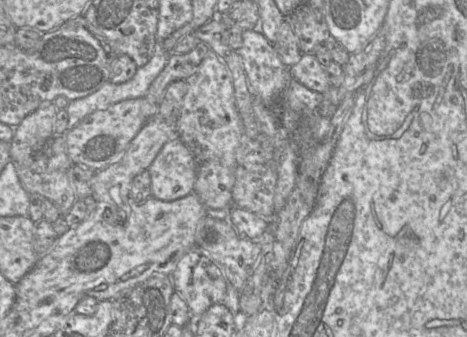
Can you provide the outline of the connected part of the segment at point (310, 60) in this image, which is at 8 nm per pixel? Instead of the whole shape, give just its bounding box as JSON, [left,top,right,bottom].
[291,53,330,93]

